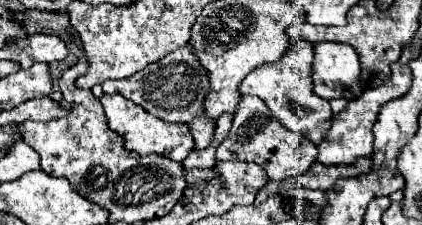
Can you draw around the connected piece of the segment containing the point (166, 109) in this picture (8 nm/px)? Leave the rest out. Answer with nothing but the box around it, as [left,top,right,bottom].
[102,45,216,149]

